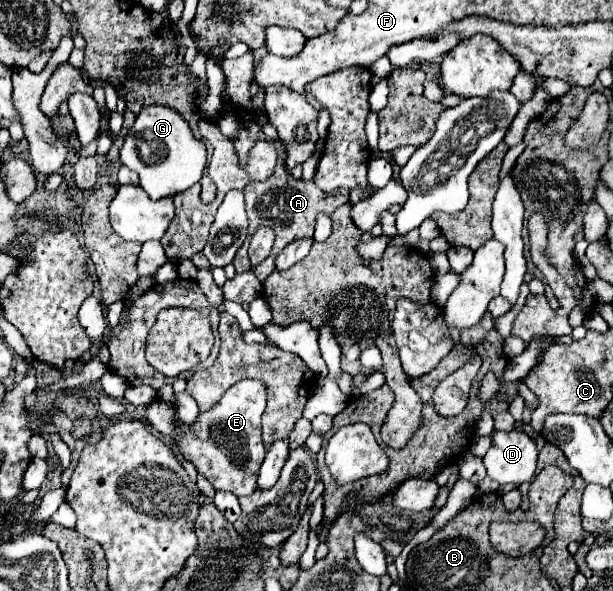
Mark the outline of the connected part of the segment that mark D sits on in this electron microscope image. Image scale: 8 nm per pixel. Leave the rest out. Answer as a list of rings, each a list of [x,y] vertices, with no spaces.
[[[494,432],[492,448],[484,456],[488,476],[498,484],[516,484],[532,480],[536,472],[538,448],[522,432]]]

